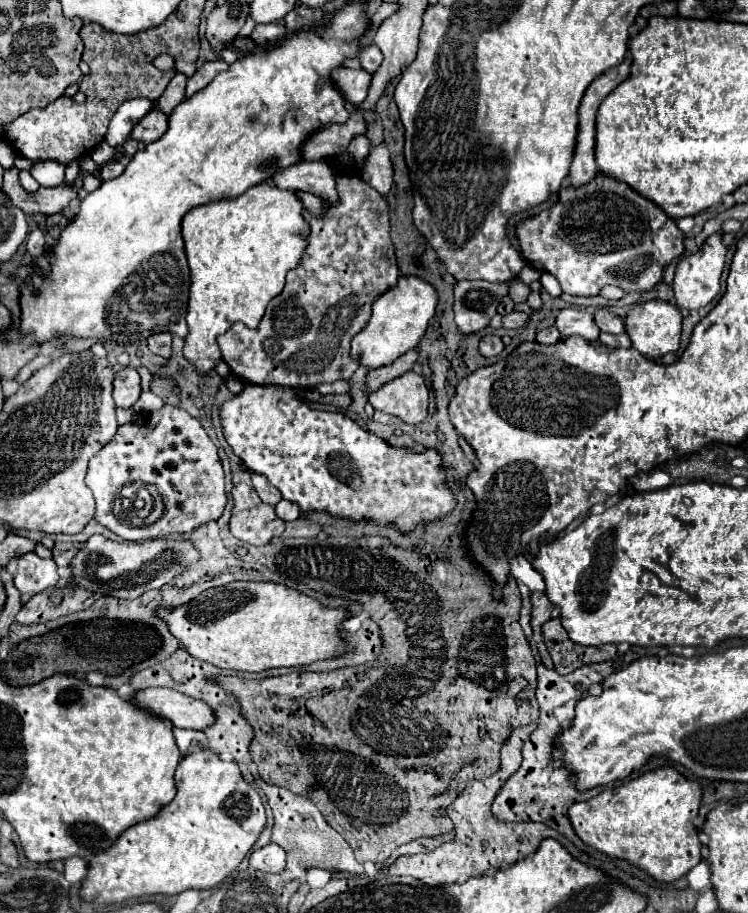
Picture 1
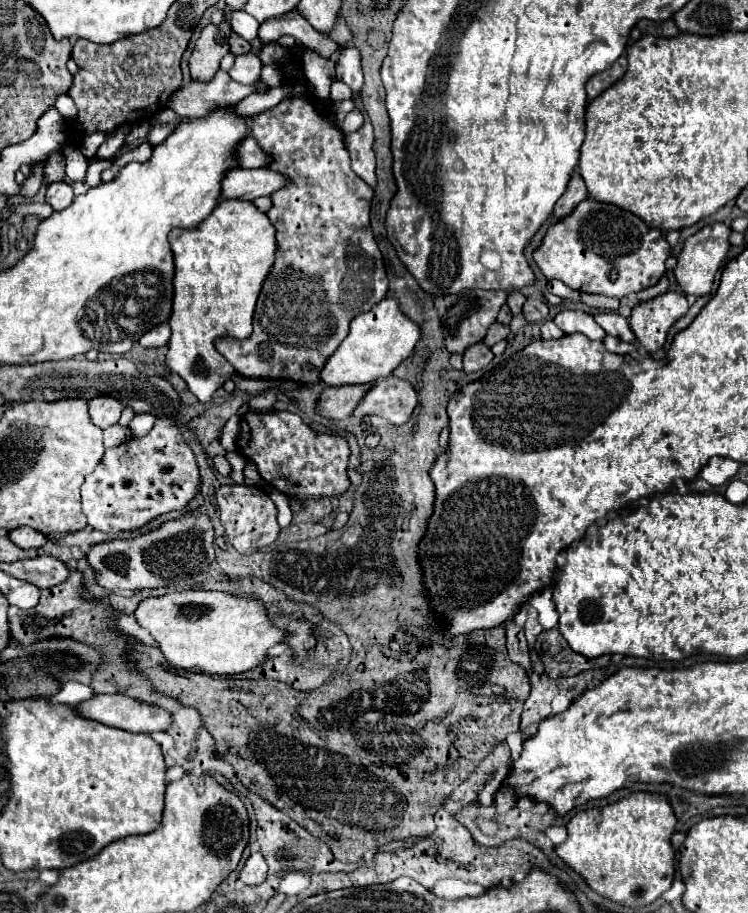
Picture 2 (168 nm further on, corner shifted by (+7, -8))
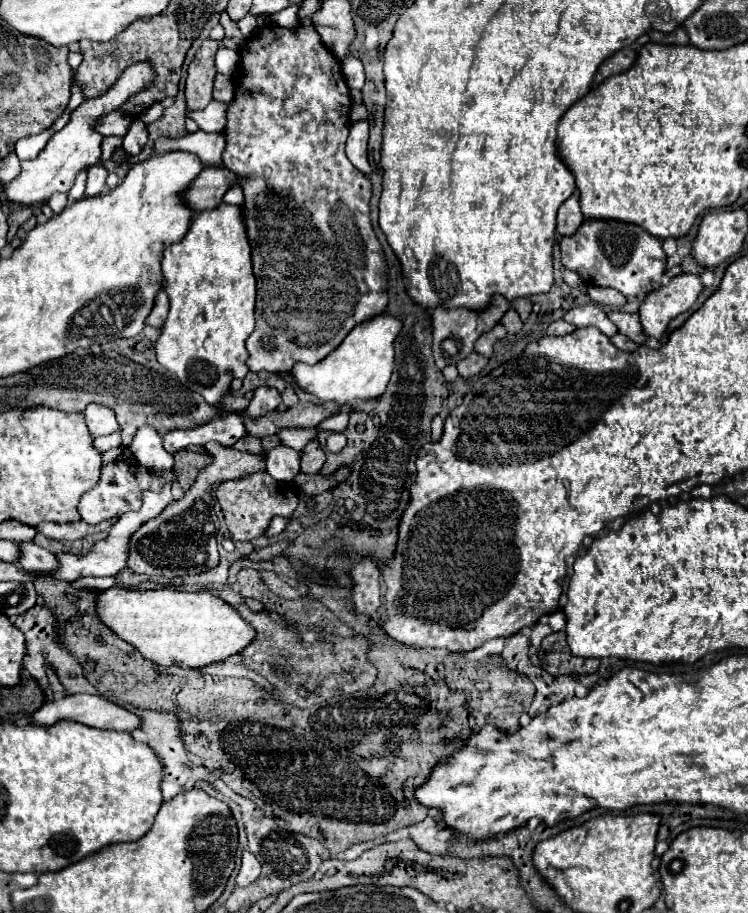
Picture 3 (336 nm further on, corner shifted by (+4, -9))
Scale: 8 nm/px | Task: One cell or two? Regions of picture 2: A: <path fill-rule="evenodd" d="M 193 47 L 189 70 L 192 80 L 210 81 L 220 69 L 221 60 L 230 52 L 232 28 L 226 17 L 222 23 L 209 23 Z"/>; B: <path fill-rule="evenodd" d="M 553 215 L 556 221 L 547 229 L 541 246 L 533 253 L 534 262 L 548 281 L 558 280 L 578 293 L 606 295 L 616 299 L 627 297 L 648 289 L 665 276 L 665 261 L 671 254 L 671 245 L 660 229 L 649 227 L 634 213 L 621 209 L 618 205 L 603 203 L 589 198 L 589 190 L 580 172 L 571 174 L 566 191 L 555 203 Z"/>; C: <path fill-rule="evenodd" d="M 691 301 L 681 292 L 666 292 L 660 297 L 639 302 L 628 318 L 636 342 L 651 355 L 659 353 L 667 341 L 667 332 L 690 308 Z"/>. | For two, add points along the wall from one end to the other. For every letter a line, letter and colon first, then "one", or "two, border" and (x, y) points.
A: one
B: two, border (588, 198), (586, 197), (581, 200), (567, 214), (557, 220)
C: one

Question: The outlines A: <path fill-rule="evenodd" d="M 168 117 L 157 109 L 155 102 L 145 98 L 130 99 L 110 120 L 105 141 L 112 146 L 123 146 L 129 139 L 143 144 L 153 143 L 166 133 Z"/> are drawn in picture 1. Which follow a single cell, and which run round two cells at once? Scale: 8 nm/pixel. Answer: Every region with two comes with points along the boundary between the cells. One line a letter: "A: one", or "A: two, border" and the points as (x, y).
A: two, border (155, 106), (135, 124), (129, 134), (131, 138)

